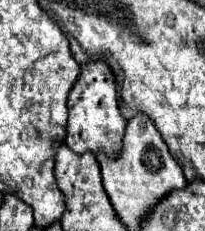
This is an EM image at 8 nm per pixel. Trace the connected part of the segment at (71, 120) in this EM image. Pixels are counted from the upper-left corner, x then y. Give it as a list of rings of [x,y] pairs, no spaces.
[[[102,60],[80,64],[80,76],[68,96],[68,126],[66,126],[66,146],[78,154],[84,152],[106,152],[116,156],[124,138],[126,120],[118,108],[116,80],[110,66]]]

